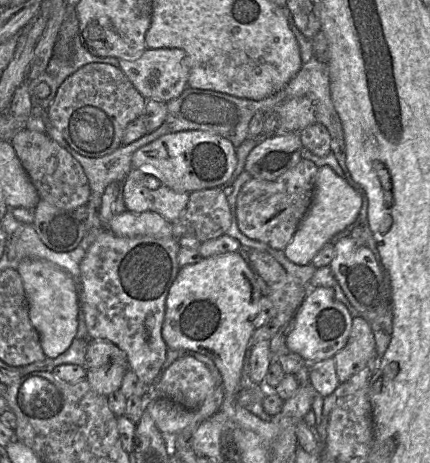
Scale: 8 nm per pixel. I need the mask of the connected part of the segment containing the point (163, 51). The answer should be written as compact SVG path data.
M147 48L137 58L119 59L119 68L146 100L168 102L187 87L189 68L186 54L179 48Z

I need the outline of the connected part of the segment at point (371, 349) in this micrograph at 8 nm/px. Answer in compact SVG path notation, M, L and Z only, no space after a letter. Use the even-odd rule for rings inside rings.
M358 316L352 326L346 345L334 356L339 382L345 382L376 355L376 343L369 323Z

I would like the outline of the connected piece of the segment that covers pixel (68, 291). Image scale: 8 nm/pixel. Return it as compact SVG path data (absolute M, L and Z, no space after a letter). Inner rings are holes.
M23 259L16 271L22 279L30 321L39 333L42 350L46 357L55 358L66 351L76 337L78 294L74 280L65 270L46 260Z

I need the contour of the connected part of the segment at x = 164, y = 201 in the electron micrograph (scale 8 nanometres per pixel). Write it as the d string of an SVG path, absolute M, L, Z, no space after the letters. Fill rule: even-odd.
M133 168L120 182L126 210L132 213L152 211L174 222L188 203L190 193L176 192L163 184L157 189L149 189L143 185L146 175L149 174Z

